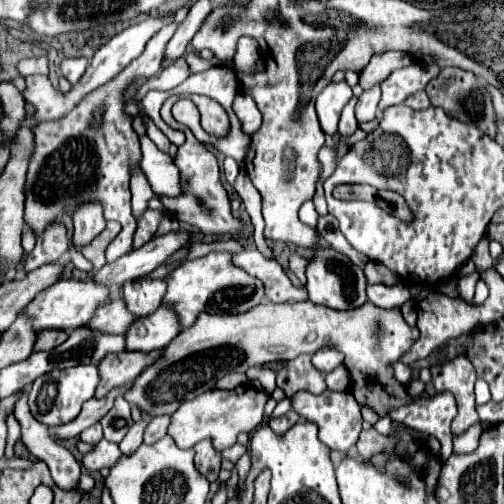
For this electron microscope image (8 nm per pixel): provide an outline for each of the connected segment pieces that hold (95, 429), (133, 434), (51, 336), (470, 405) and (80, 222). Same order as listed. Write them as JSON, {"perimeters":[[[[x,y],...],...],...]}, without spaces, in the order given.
{"perimeters":[[[[96,423],[96,425],[88,427],[86,431],[82,431],[82,433],[80,433],[80,441],[90,443],[90,445],[96,445],[100,439],[102,439],[102,427],[100,427],[100,423]]],[[[142,415],[142,421],[138,421],[138,423],[134,423],[132,427],[130,427],[130,431],[126,433],[126,437],[120,441],[120,451],[122,451],[122,455],[130,455],[130,453],[134,453],[140,445],[142,445],[142,435],[144,435],[144,427],[146,427],[146,423],[150,421],[152,417],[150,415]]],[[[40,331],[38,335],[36,335],[36,341],[34,341],[34,351],[38,353],[38,351],[48,351],[48,349],[52,349],[52,347],[56,347],[58,343],[64,343],[64,339],[66,339],[68,335],[64,333],[64,331]]],[[[458,355],[444,365],[432,365],[432,385],[436,391],[450,391],[458,403],[458,415],[452,421],[452,433],[460,435],[474,423],[478,423],[478,413],[474,409],[474,383],[476,371],[466,355]]],[[[86,203],[76,209],[74,213],[74,233],[72,233],[72,245],[76,249],[88,245],[102,229],[106,227],[106,221],[102,219],[102,207],[98,203]]]]}

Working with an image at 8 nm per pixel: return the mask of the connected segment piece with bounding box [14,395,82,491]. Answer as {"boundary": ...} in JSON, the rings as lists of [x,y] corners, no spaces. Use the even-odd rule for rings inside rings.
{"boundary":[[[22,395],[14,407],[14,417],[20,421],[22,425],[22,441],[28,447],[28,451],[36,457],[42,459],[50,473],[54,483],[60,489],[66,491],[78,491],[78,481],[82,475],[82,467],[80,463],[74,459],[74,455],[60,443],[56,443],[56,439],[50,439],[48,427],[38,423],[26,405],[26,395]]]}

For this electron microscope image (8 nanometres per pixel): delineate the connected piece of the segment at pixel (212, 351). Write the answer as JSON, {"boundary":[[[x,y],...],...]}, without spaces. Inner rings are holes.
{"boundary":[[[306,300],[262,303],[238,315],[202,313],[192,327],[182,329],[178,339],[172,339],[166,349],[162,349],[158,363],[152,363],[152,367],[146,367],[146,371],[138,375],[124,399],[154,417],[172,415],[182,401],[190,401],[208,391],[208,387],[214,387],[224,373],[244,373],[248,367],[280,359],[290,361],[302,353],[310,353],[310,341],[322,341],[320,347],[334,347],[344,353],[344,365],[352,375],[356,401],[384,417],[388,407],[400,407],[412,401],[406,387],[394,379],[390,365],[398,361],[416,339],[418,331],[404,323],[400,309],[382,309],[370,301],[348,311],[336,311]]]}

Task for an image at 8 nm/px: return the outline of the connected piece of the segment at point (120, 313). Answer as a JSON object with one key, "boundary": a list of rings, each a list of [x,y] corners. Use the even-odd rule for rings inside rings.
{"boundary":[[[118,299],[98,307],[94,319],[90,319],[90,323],[84,323],[84,327],[90,327],[90,331],[106,331],[106,333],[122,335],[132,325],[132,321],[134,317],[128,313],[126,303]]]}

